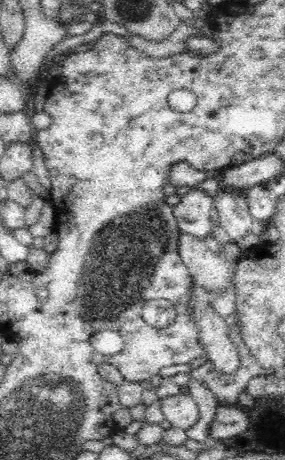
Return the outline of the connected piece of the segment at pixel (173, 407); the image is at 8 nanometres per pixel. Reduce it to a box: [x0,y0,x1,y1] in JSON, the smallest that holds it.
[160,392,200,430]

